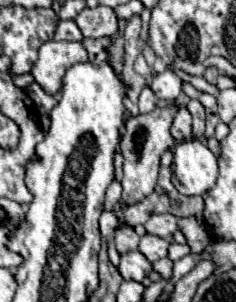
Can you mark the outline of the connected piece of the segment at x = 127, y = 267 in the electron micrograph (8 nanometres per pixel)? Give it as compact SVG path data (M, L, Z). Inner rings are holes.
M134 250L134 252L128 252L128 254L122 256L120 266L118 266L118 272L120 272L122 278L126 278L126 280L142 282L142 280L152 272L152 264L144 258L142 252Z

